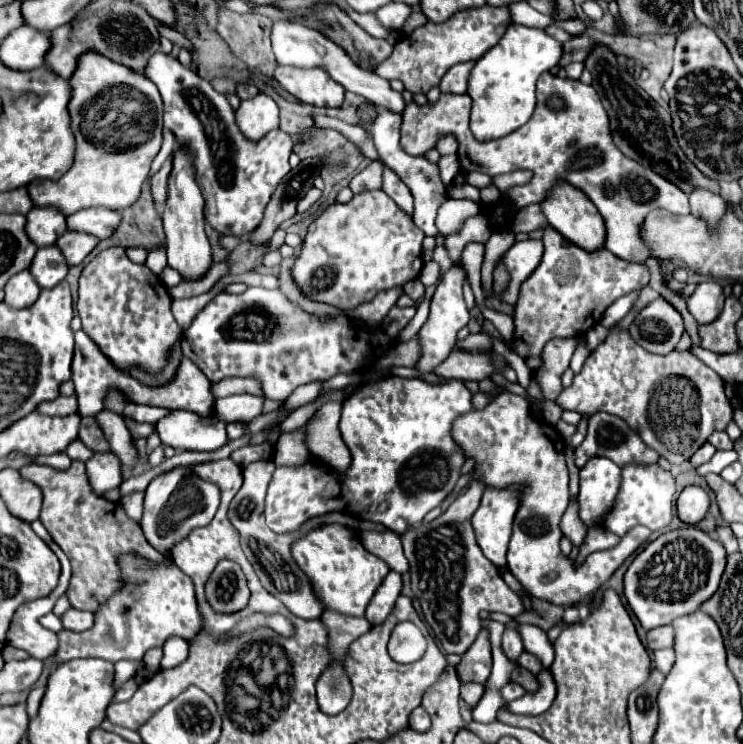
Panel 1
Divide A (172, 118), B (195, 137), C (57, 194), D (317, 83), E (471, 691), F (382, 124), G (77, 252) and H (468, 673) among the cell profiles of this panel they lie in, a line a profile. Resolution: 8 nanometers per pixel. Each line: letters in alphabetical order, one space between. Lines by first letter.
A B
C
D
E
F
G
H

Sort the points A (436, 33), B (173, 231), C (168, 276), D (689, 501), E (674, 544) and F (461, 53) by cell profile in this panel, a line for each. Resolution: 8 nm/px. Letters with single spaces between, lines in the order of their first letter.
A F
B
C
D
E

